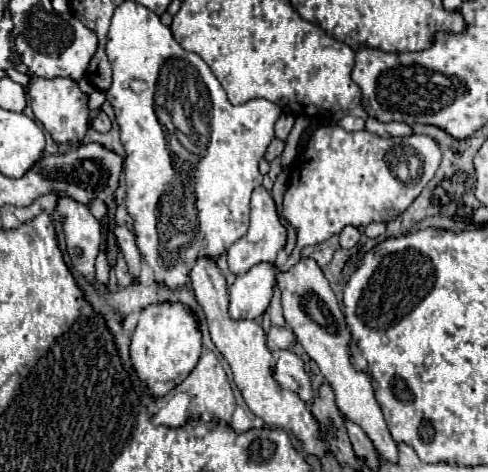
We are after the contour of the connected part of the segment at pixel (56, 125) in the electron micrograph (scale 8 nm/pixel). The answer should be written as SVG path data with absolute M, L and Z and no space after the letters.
M18 63L18 71L28 73L32 77L32 83L26 89L30 93L30 107L34 111L36 121L44 125L44 129L52 135L56 143L68 143L68 145L80 143L88 131L88 95L84 95L72 79L34 77L22 63Z

